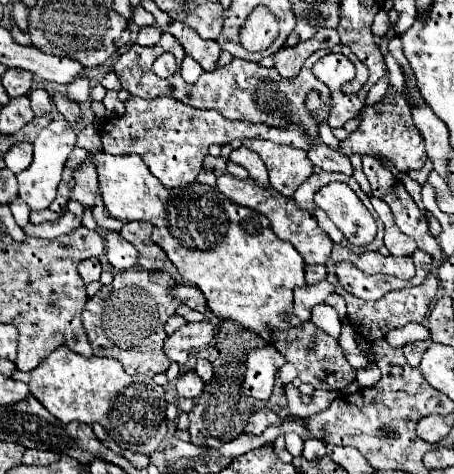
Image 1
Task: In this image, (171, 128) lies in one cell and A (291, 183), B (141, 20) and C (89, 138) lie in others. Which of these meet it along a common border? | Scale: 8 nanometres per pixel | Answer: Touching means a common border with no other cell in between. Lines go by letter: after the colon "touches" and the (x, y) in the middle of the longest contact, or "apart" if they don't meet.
A: touches (269, 140)
B: apart
C: touches (100, 140)

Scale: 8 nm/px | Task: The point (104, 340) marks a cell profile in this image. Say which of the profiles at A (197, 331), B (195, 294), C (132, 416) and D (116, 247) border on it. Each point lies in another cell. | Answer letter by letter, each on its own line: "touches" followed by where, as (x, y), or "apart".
A: touches (165, 352)
B: touches (175, 295)
C: touches (122, 366)
D: touches (127, 269)

